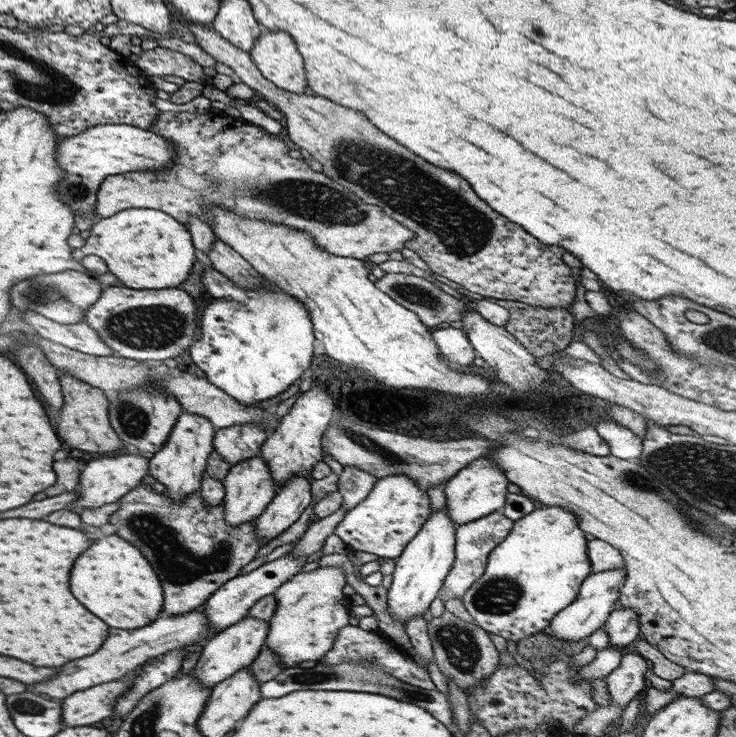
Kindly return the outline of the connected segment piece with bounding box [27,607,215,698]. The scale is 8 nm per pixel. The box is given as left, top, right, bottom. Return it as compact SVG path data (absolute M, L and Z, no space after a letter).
M202 607L177 616L160 615L151 623L135 629L115 630L115 628L109 628L107 640L99 646L99 650L95 654L63 664L55 672L53 678L49 678L47 682L37 682L37 684L29 686L27 690L33 694L47 694L51 698L65 698L67 694L73 694L73 692L79 692L79 690L85 690L85 688L91 688L91 686L97 686L103 682L121 679L135 668L140 668L150 658L171 649L205 640L207 635L213 636L215 634L213 634L213 628L207 626L207 618L203 616Z

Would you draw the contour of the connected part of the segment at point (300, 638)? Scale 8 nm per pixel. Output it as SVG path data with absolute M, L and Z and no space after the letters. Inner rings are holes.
M318 566L309 572L295 573L272 592L276 607L268 620L269 628L263 646L277 654L281 668L291 668L305 660L318 662L327 650L331 650L335 634L349 624L347 597L341 592L346 584L341 568Z

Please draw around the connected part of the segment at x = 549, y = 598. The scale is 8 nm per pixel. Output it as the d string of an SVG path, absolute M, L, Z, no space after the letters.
M537 506L532 512L513 521L503 542L499 542L488 554L483 574L461 596L462 605L473 617L473 623L489 634L497 634L514 643L549 626L551 617L573 602L581 581L591 572L587 541L578 526L579 521L571 512L558 507Z

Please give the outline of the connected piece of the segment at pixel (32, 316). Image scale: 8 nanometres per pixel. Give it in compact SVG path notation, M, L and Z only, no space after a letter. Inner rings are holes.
M31 310L23 312L20 318L26 325L31 326L37 335L51 342L91 356L115 356L111 348L105 345L97 333L83 321L63 325Z

